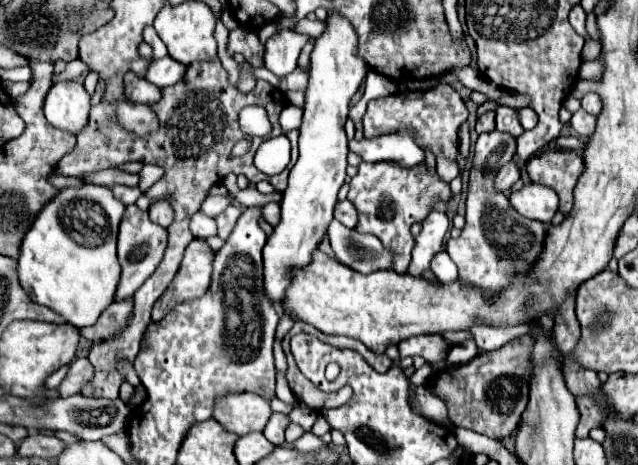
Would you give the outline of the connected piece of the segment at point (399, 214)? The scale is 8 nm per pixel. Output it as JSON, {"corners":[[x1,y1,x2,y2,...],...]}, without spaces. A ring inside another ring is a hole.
{"corners":[[362,162,358,166,358,174,350,180,348,192,348,200,360,214,356,232,374,234,376,238,380,238,384,248,392,252,392,270,398,274,408,272,410,254,414,248,410,226,414,222,422,222,424,214,432,210,432,202,438,198,450,200,452,192,448,184,438,178,438,174,426,170,424,162,412,170,400,170,398,166,392,166,392,162]]}

